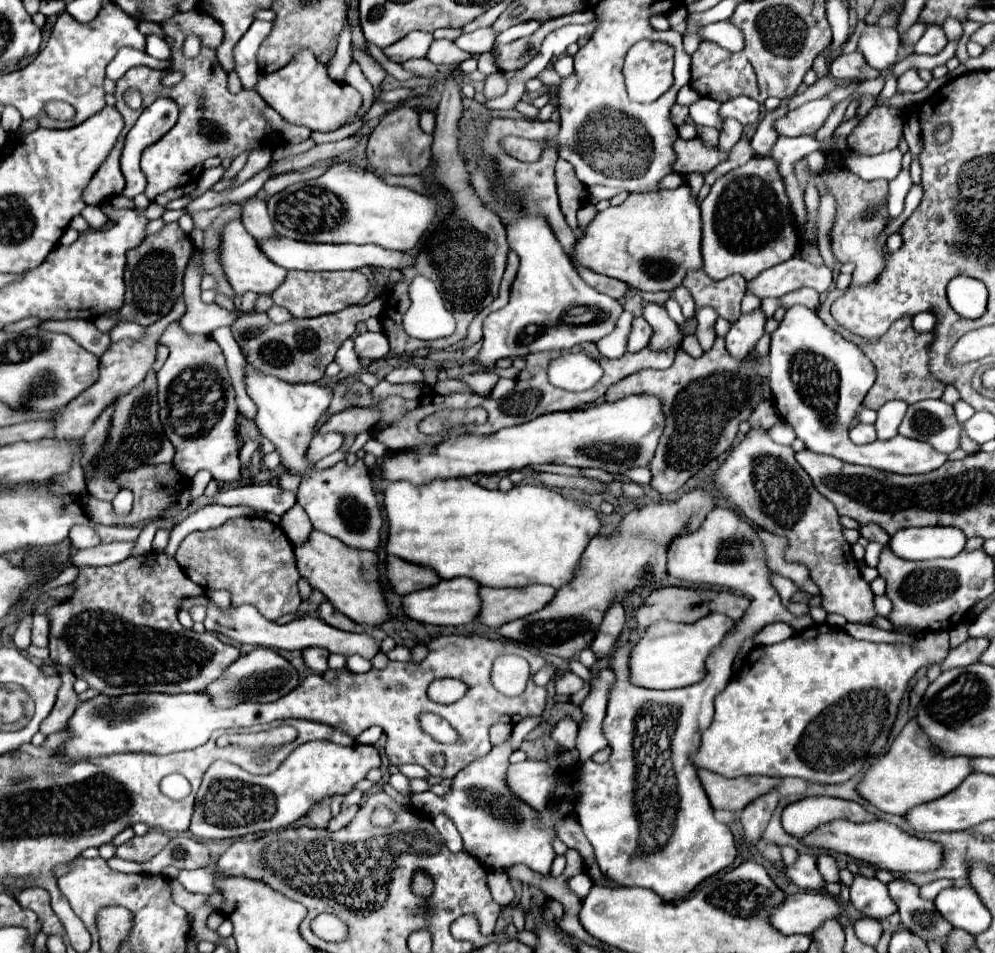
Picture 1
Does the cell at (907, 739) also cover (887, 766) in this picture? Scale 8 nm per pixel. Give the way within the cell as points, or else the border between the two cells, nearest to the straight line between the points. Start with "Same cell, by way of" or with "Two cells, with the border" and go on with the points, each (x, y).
Same cell, by way of (896, 753)

